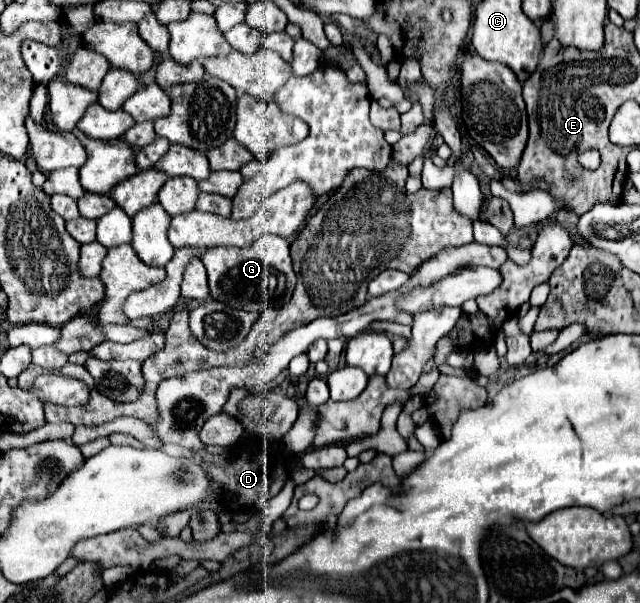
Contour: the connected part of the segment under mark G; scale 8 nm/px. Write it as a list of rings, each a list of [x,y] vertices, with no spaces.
[[[263,235],[251,247],[211,247],[201,255],[201,261],[209,275],[211,297],[237,309],[267,311],[281,307],[295,289],[289,243],[277,235]]]

